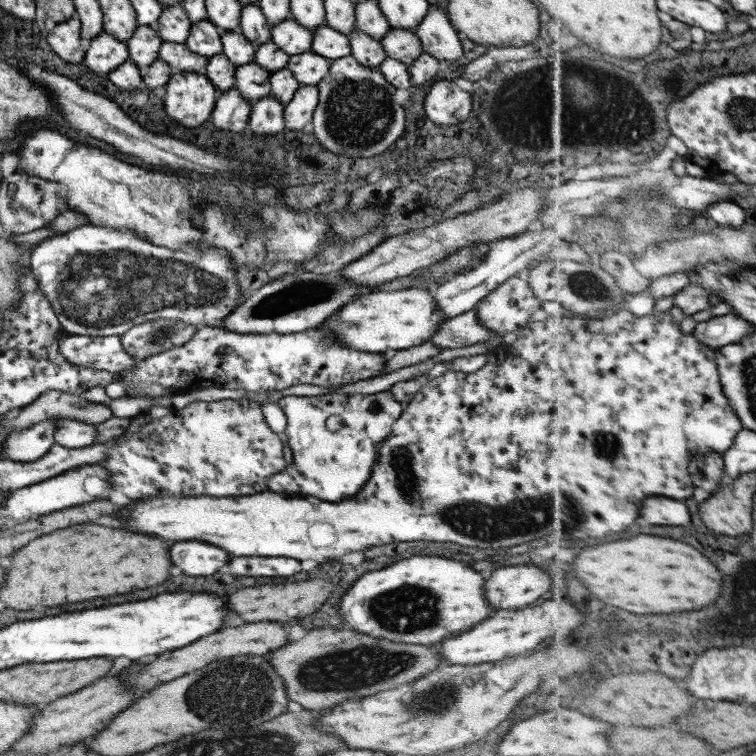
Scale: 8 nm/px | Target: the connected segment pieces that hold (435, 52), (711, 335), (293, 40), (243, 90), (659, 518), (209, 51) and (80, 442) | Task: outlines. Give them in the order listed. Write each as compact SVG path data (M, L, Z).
M430 2L423 20L417 24L414 32L421 42L424 54L429 54L438 61L453 62L461 58L461 43L453 28L447 20L445 7Z
M732 312L698 322L693 333L703 344L720 349L728 344L741 341L743 336L751 332L751 328L753 326L747 320L741 320Z
M285 18L283 22L270 27L270 40L289 57L310 51L312 33L299 26L293 18Z
M252 61L250 64L236 68L233 86L237 88L237 93L243 100L253 104L270 95L268 76L269 73L256 66Z
M653 496L641 506L641 518L657 526L685 526L691 522L691 512L683 502Z
M207 20L191 22L188 37L183 42L189 52L209 59L221 52L220 32Z
M60 418L55 424L55 444L67 448L83 448L95 443L97 430L95 425Z

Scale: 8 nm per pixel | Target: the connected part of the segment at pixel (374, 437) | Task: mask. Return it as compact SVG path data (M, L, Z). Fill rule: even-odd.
M390 390L374 394L339 394L325 393L316 396L281 397L277 401L286 418L284 434L291 450L291 462L279 472L267 478L267 491L274 493L290 493L291 495L315 496L323 502L341 502L355 496L361 486L369 480L373 464L379 454L381 442L385 442L391 426L395 424L403 406L393 398ZM375 402L376 411L370 411L369 405Z

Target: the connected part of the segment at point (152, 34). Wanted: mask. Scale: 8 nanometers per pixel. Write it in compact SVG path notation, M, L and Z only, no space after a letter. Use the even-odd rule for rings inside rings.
M136 25L131 38L125 41L128 59L137 69L144 70L158 58L161 43L155 26Z

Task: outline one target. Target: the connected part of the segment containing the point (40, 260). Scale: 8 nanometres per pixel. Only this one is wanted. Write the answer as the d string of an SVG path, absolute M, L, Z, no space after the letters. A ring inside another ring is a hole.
M91 224L73 227L67 232L59 235L53 235L49 237L49 240L43 240L41 244L37 244L31 252L31 258L29 258L29 268L33 270L33 278L37 280L37 286L39 290L45 294L47 302L49 302L50 309L53 310L53 314L58 318L61 328L65 330L69 335L79 336L120 336L123 332L128 331L129 328L136 324L141 324L151 319L164 322L183 322L195 326L219 326L221 319L229 312L233 311L239 298L239 290L237 290L237 282L235 282L235 268L233 264L229 264L227 258L219 256L217 252L203 252L199 254L195 248L185 248L181 252L171 252L163 246L153 246L145 240L135 238L133 232L127 232L127 230L111 230L111 228L101 228L101 226L93 226Z

